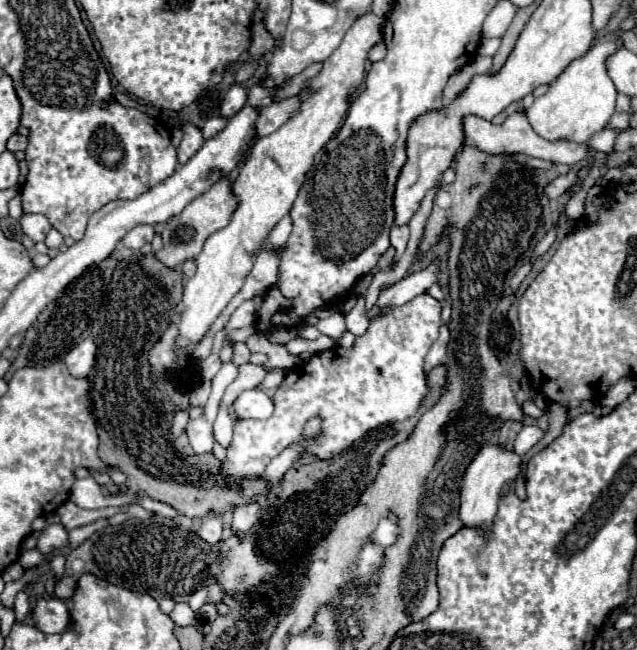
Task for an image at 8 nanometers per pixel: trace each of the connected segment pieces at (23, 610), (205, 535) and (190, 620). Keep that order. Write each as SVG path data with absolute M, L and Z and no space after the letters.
M19 591L17 597L15 597L15 613L17 613L17 621L21 621L23 617L27 617L29 613L29 601L27 601L27 593L25 591Z
M211 515L209 519L203 521L203 525L201 525L201 529L199 529L197 533L199 533L199 537L201 537L203 541L215 545L215 543L219 543L219 539L221 539L221 531L223 531L223 527L221 527L221 517L219 517L219 515Z
M177 603L175 609L169 613L169 617L177 623L177 625L197 625L195 613L187 603Z

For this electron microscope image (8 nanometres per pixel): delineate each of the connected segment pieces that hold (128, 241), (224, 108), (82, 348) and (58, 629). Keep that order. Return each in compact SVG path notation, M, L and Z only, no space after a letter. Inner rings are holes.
M141 225L141 227L135 227L131 229L123 239L121 243L127 247L127 249L141 249L145 243L151 243L151 239L155 237L155 229L151 225Z
M233 85L221 103L221 117L225 119L233 117L243 107L245 99L247 99L247 91L241 85Z
M89 337L89 339L77 343L77 345L65 355L65 365L69 367L71 375L85 377L85 375L89 375L93 363L95 363L95 355L97 355L97 345L95 345L95 341Z
M41 597L31 611L35 627L43 633L63 633L71 627L69 605L57 597Z

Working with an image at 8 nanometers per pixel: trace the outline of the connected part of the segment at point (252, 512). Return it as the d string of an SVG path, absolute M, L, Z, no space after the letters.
M257 505L237 507L235 513L233 513L233 525L231 525L233 535L237 535L243 541L249 535L251 527L257 523L257 517L259 517L259 507Z

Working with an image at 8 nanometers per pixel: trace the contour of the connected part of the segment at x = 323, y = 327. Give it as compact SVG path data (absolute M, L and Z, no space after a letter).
M333 313L331 317L325 317L325 319L319 319L317 323L317 329L323 333L323 335L329 335L331 339L339 339L343 333L345 333L345 321L343 321L343 315L341 313Z

